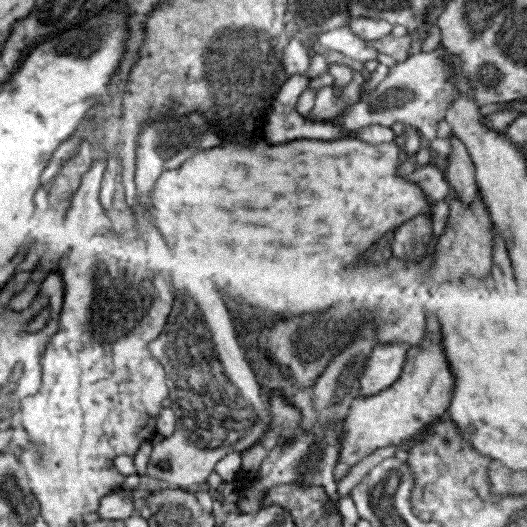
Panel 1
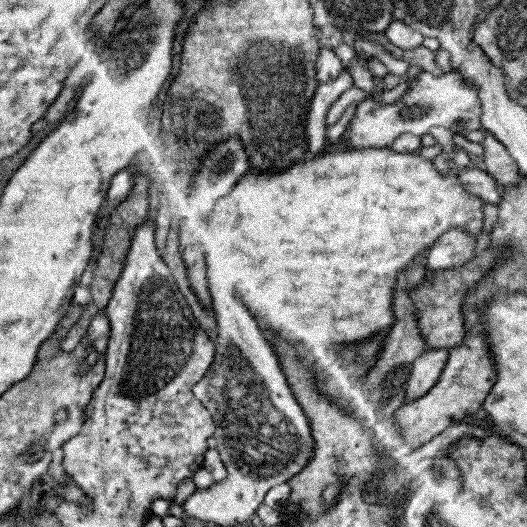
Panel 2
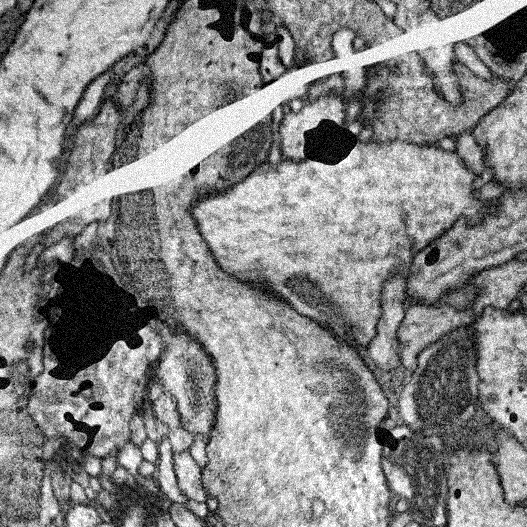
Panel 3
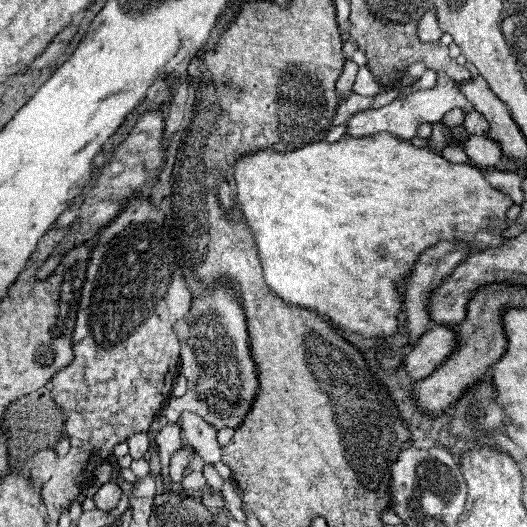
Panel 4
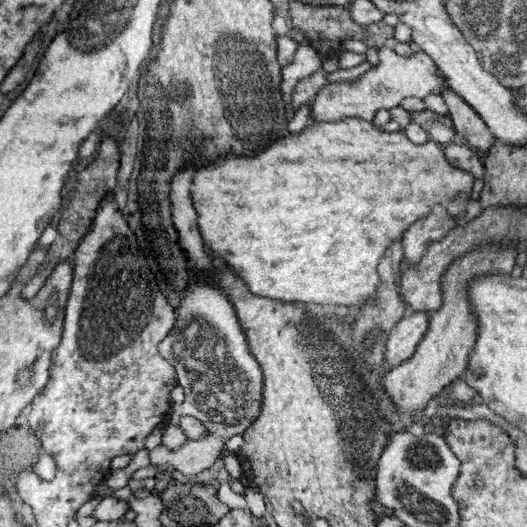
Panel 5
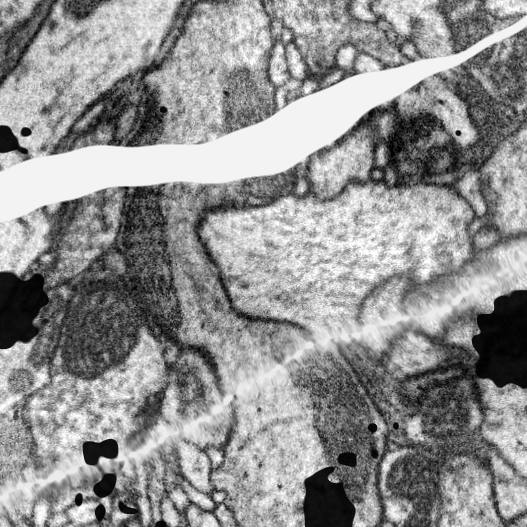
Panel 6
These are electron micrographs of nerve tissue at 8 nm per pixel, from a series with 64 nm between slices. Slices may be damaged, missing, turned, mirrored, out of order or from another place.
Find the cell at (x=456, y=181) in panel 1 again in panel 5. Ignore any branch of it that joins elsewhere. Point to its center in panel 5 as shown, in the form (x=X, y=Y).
(x=468, y=123)

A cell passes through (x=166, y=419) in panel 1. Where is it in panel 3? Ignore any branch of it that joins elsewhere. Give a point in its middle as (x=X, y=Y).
(x=190, y=475)

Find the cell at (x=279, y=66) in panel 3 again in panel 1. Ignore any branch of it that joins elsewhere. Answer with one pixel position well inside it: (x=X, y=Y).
(x=296, y=59)

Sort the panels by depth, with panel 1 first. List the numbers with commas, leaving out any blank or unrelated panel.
1, 2, 5, 4, 6, 3

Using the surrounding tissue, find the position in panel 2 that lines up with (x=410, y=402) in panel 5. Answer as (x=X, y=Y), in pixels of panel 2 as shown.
(x=431, y=426)

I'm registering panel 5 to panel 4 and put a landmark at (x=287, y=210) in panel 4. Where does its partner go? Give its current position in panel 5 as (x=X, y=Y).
(x=271, y=225)

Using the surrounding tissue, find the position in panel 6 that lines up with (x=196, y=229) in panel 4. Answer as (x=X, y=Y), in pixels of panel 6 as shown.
(x=159, y=281)

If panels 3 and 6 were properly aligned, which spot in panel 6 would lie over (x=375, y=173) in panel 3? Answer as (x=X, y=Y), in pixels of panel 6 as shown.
(x=387, y=216)

